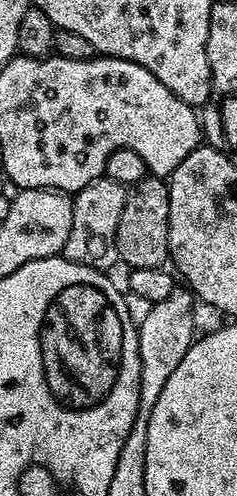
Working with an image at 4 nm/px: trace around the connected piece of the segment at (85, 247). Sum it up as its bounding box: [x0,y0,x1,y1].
[62,178,128,272]

